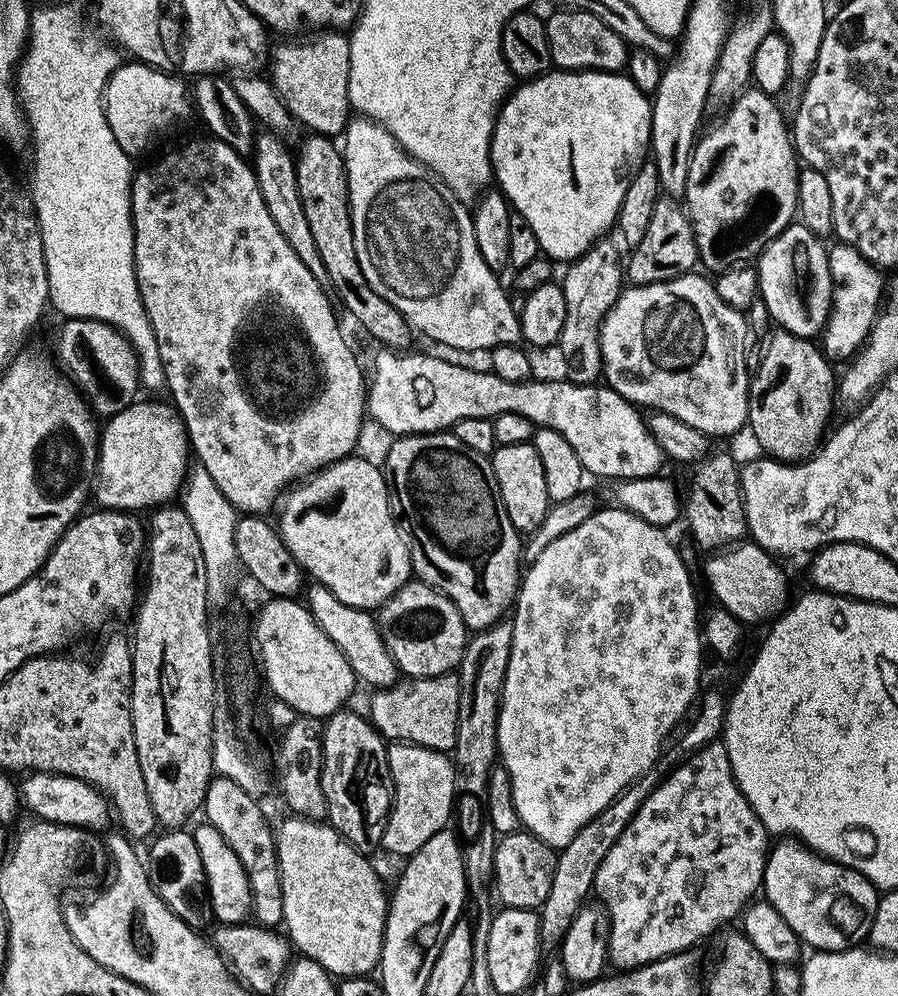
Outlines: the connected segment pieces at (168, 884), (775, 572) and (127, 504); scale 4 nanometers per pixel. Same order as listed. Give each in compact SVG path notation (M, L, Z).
M164 830L152 842L148 856L146 852L146 867L148 880L154 886L158 898L162 898L162 902L166 902L170 911L182 918L182 922L197 930L204 930L208 923L213 923L214 917L212 903L208 897L206 870L202 866L202 854L198 854L198 846L194 842L192 832Z
M740 542L709 556L712 557L704 564L704 576L716 595L715 603L737 616L745 625L751 626L759 620L771 621L789 603L788 580L776 565L777 557L759 544Z
M140 403L129 404L103 425L94 477L94 500L101 509L133 514L139 508L152 510L175 501L185 487L190 445L183 421L169 405Z

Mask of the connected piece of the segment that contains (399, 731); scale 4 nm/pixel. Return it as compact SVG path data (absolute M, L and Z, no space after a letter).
M447 672L430 678L397 679L388 688L377 689L371 698L369 719L377 731L388 742L417 744L423 748L433 748L436 752L451 753L456 747L459 726L460 677L456 672Z

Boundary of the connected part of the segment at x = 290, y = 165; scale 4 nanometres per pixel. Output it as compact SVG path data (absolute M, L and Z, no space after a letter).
M276 134L260 136L257 135L254 140L254 171L256 181L260 187L262 198L270 210L270 218L274 218L274 226L282 230L286 242L302 258L306 265L317 278L323 277L324 263L320 257L320 251L316 245L314 234L310 234L310 222L306 222L306 210L302 206L302 198L298 190L298 178L296 177L296 160L288 153L288 148L283 144L281 137Z

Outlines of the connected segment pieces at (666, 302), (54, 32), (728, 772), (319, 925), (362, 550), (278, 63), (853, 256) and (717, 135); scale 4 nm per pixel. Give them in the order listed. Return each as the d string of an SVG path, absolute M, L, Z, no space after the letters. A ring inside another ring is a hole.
M698 272L682 274L670 280L650 283L648 285L623 287L617 298L617 302L604 316L604 322L600 325L600 358L602 361L602 376L609 388L612 388L622 398L626 398L632 405L645 404L648 410L674 414L686 426L694 426L698 431L709 438L715 436L732 436L748 422L748 386L750 383L750 364L744 361L744 339L750 336L748 321L737 309L732 308L722 298L718 297L715 285Z
M56 4L53 8L40 8L31 13L31 32L28 35L27 47L18 67L15 70L14 84L18 89L18 100L22 105L23 115L30 125L30 149L32 148L32 188L30 195L35 205L36 217L40 223L42 242L44 243L45 264L49 274L49 301L51 305L67 319L90 318L102 320L122 331L133 346L138 356L140 382L146 389L162 388L165 383L164 363L158 350L157 336L154 334L149 314L145 310L144 299L140 296L140 283L136 281L136 255L134 254L134 238L132 216L132 182L134 179L133 157L122 150L116 141L115 127L104 117L104 96L108 80L118 67L117 49L111 43L99 44L96 40L88 40L84 44L84 24L80 21L80 12L72 4Z
M713 742L711 744L707 744L706 747L698 749L697 752L691 753L687 758L684 758L684 761L681 762L680 765L677 766L676 769L673 770L672 773L669 774L665 780L661 779L659 783L657 783L656 787L652 789L652 792L645 800L642 802L642 806L636 811L634 814L634 818L629 822L626 826L626 830L622 830L622 834L618 838L618 842L614 842L614 846L610 846L610 850L606 854L606 858L602 858L602 866L598 866L598 874L594 878L594 882L592 883L595 895L600 895L598 897L599 903L603 905L608 913L608 920L612 923L612 929L610 930L610 934L608 935L608 959L614 965L617 964L617 969L620 970L631 970L633 968L641 968L643 964L653 964L656 960L663 960L666 956L672 956L675 952L687 952L693 946L692 944L696 944L699 942L703 936L708 936L711 934L715 928L723 929L725 926L723 924L728 924L732 919L739 917L741 913L743 913L744 909L748 907L750 901L753 899L752 896L761 891L763 882L764 882L764 861L768 859L768 853L770 851L770 833L764 829L764 824L761 822L756 815L754 814L754 810L750 806L750 802L745 796L742 794L742 790L736 784L736 779L734 778L734 774L732 773L732 767L730 766L730 754L726 750L726 746L723 742Z
M301 818L289 819L290 820L286 821L285 824L281 826L281 828L278 828L278 831L275 833L275 837L276 857L278 858L278 862L280 863L280 881L282 882L282 910L284 911L283 927L286 929L286 935L293 949L295 949L295 951L299 953L301 957L313 960L314 962L318 962L319 964L321 964L327 970L327 972L329 972L333 977L336 978L347 978L350 976L368 976L369 974L375 973L380 963L380 955L382 954L382 946L384 945L384 927L386 926L386 922L388 921L388 905L390 903L389 897L386 895L386 888L384 892L384 884L382 881L380 881L379 874L376 873L374 869L372 869L372 864L370 861L368 861L369 857L365 855L365 853L361 852L360 849L355 848L353 844L349 842L349 840L345 840L344 837L341 836L340 833L332 827L331 824L318 820L307 820Z
M353 454L287 489L278 504L278 531L305 573L315 583L324 584L338 602L376 610L409 583L413 573L408 544L394 520L391 500L385 473Z
M324 30L305 44L284 44L270 60L270 83L288 108L293 121L312 128L313 133L329 138L343 133L350 119L348 80L350 79L349 37L340 30Z
M836 242L833 245L828 248L828 265L834 285L832 310L828 313L828 323L824 325L822 333L822 341L824 340L822 351L833 361L844 359L847 361L849 358L855 357L858 349L867 341L872 331L872 325L876 323L877 315L881 311L881 273L869 264L855 248L849 248L843 242Z
M755 86L741 91L736 99L731 101L729 108L732 109L725 114L724 121L716 125L708 136L701 135L692 150L692 161L688 163L688 185L684 188L682 200L683 203L688 203L686 213L696 238L699 263L703 266L705 264L712 274L755 261L765 246L770 244L781 230L793 223L797 215L796 199L800 185L800 172L798 167L796 168L798 153L790 135L789 121L784 121L779 106L772 100L775 99L769 93L761 92ZM764 192L768 192L772 200L760 204L760 196L765 196ZM728 224L736 224L740 232L736 232L736 236L732 236L728 244L724 244L724 248L716 248L716 232L724 232Z

